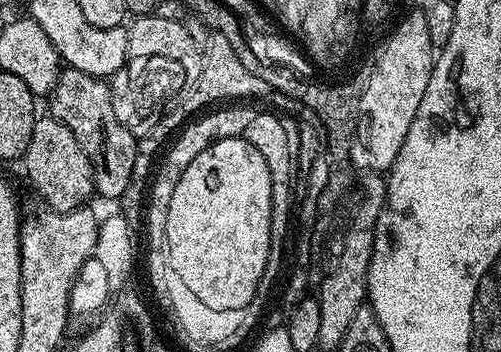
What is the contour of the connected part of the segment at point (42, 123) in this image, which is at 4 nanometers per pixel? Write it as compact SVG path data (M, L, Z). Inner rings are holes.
M42 114L32 126L31 142L28 143L24 157L26 176L30 184L42 195L47 209L52 212L71 212L87 203L94 191L94 166L84 154L80 142L76 142L76 134L64 126L64 122L55 116Z

